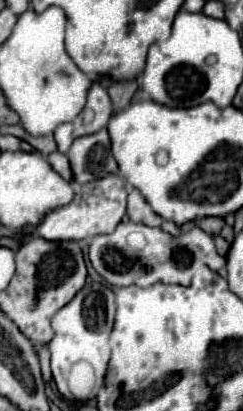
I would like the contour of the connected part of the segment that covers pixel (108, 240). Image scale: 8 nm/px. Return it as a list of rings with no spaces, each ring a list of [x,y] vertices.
[[[121,222],[117,226],[117,230],[113,234],[101,234],[97,238],[91,240],[91,248],[89,248],[89,258],[93,268],[111,284],[111,286],[153,286],[157,282],[163,284],[177,284],[177,286],[191,286],[191,266],[179,258],[179,254],[191,254],[191,264],[193,260],[201,260],[203,264],[207,264],[213,272],[219,272],[225,266],[225,258],[221,254],[217,254],[215,250],[215,242],[213,236],[205,234],[201,228],[193,228],[187,234],[181,234],[179,238],[173,238],[169,234],[165,234],[161,228],[149,228],[145,224],[133,224],[133,222]]]

